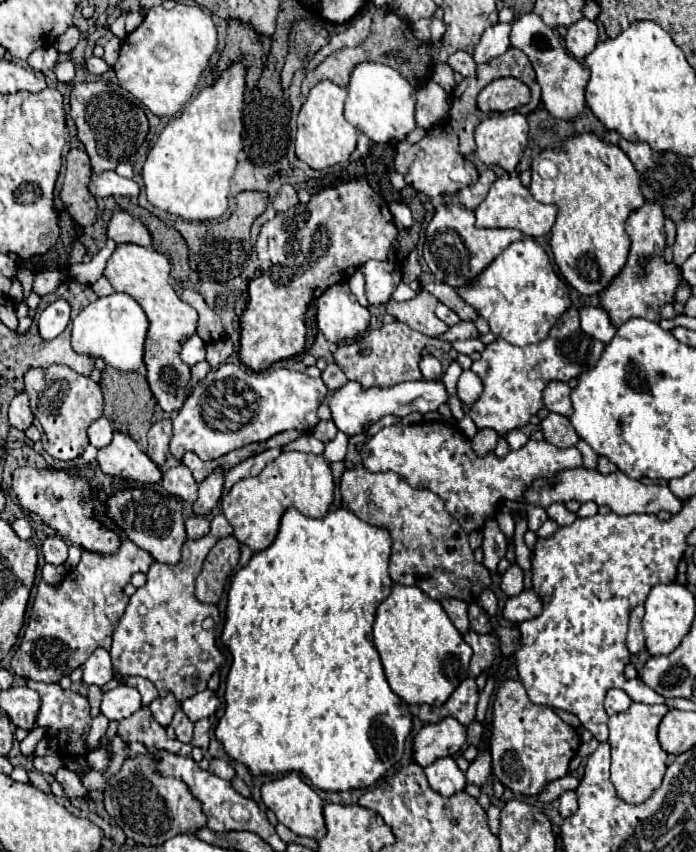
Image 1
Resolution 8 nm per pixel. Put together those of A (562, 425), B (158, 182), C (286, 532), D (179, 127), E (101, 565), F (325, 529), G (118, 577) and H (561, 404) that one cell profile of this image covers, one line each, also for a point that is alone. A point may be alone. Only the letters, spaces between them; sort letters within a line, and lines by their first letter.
A
B D
C F
E G
H

